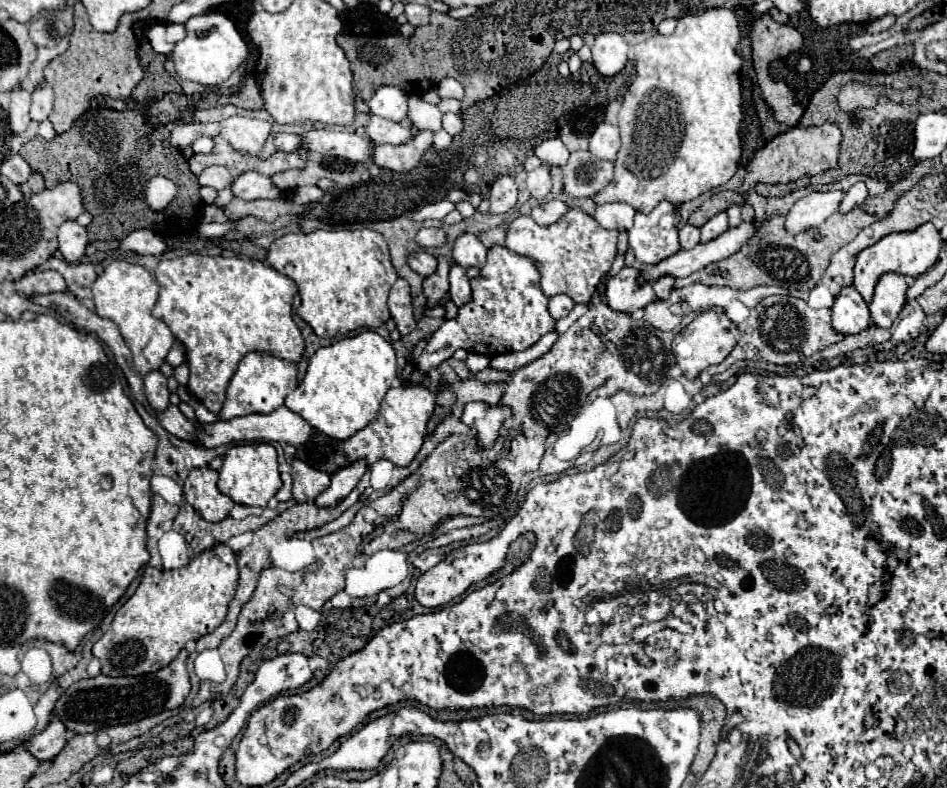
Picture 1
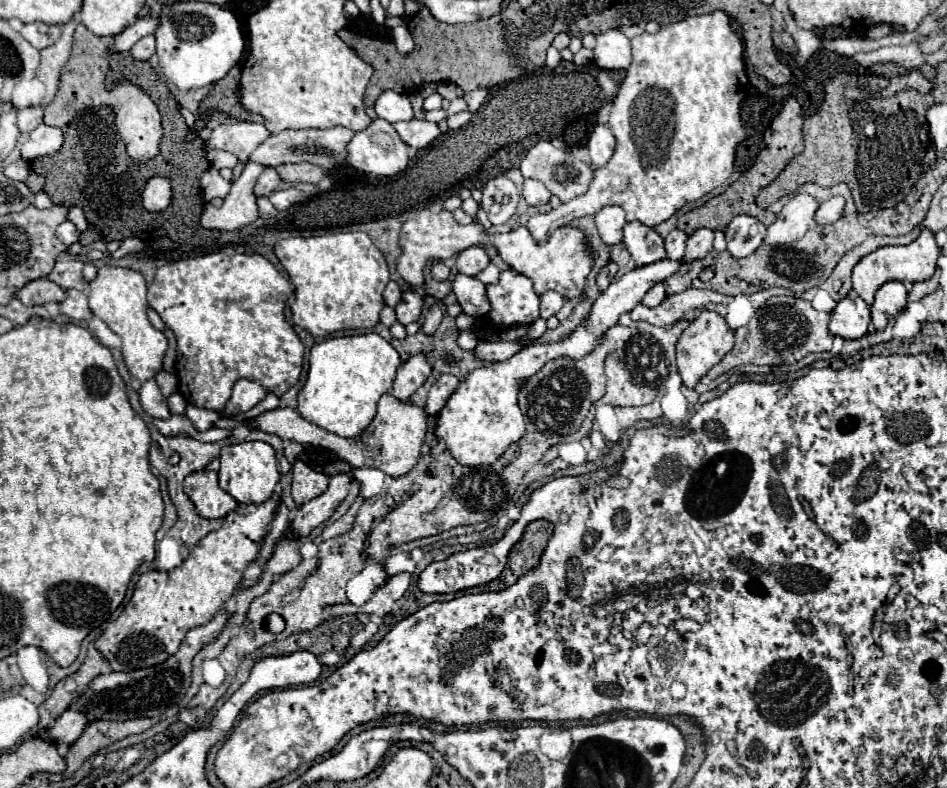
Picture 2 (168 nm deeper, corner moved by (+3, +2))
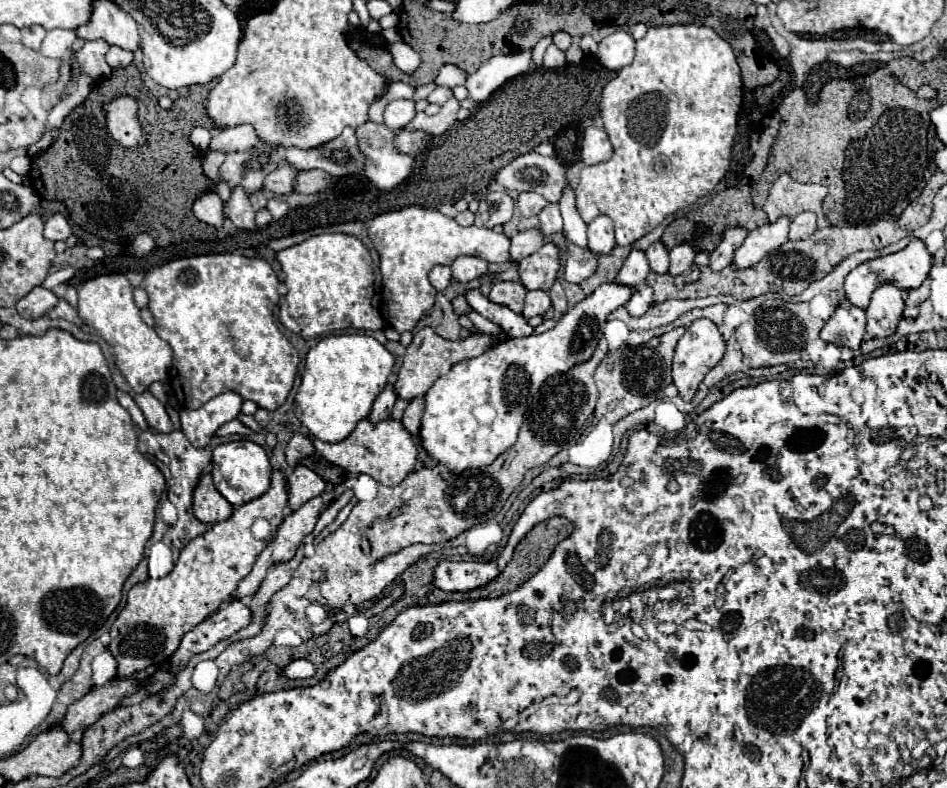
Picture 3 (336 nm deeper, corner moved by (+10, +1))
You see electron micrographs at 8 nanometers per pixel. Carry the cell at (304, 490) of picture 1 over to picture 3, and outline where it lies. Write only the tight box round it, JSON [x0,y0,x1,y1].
[289,465,325,511]

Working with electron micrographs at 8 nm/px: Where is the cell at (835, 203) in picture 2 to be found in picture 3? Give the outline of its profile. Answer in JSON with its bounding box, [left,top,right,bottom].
[789,213,815,241]

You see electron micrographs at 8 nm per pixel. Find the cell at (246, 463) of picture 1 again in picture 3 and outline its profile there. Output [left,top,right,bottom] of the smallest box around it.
[213,439,271,505]

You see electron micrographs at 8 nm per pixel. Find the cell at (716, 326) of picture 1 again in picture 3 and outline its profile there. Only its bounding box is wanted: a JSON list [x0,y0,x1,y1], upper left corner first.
[673,319,725,401]

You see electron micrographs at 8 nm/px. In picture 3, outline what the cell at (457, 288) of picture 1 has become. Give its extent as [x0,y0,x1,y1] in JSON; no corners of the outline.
[467,289,533,337]

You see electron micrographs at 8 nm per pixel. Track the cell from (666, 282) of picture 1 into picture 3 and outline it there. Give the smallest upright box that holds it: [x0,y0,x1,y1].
[625,285,653,317]

